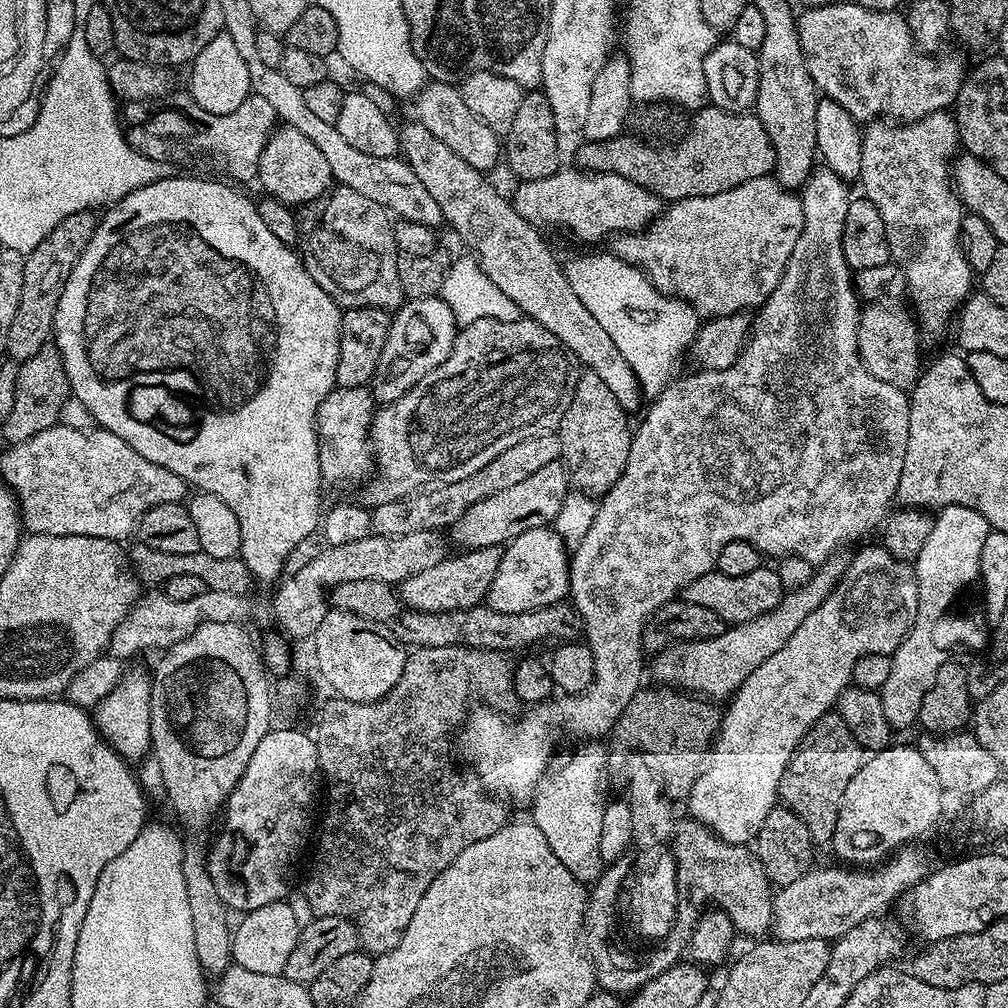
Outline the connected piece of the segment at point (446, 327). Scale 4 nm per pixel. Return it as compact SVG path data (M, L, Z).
M440 296L408 300L395 309L390 334L386 338L386 346L382 346L382 358L378 358L378 366L370 385L372 398L377 405L394 403L402 398L402 394L422 382L430 370L442 366L454 346L457 331L454 314Z

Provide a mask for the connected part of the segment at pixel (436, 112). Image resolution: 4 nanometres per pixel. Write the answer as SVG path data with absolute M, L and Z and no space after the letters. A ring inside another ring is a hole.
M425 83L415 97L414 103L416 103L415 119L418 123L426 126L426 130L430 130L434 138L446 142L446 146L450 146L450 150L454 150L454 154L458 154L462 162L470 162L470 166L485 174L491 173L491 168L499 160L501 163L501 137L494 130L490 130L490 126L486 126L486 122L482 122L482 118L478 118L474 110L470 110L466 102L462 102L460 89L456 84Z

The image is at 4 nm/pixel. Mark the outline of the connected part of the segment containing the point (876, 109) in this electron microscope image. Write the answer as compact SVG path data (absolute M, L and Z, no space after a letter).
M825 2L817 8L805 7L803 11L799 13L796 25L798 42L802 42L802 54L806 58L806 70L810 70L810 78L817 89L825 97L838 102L857 122L887 118L892 122L909 124L955 105L958 90L966 75L966 67L964 68L961 58L954 54L939 56L921 52L908 29L907 15L896 10L870 10L855 2Z

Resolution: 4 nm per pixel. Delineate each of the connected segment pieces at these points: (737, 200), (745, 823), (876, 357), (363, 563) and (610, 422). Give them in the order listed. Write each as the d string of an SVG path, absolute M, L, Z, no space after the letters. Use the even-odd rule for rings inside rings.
M771 175L759 176L742 182L742 186L722 190L722 194L671 201L647 228L619 233L614 240L614 255L640 269L662 295L685 300L701 317L747 313L748 308L759 309L778 286L798 234L802 234L803 221L799 195L783 188Z
M882 546L862 549L849 562L848 568L846 564L840 579L833 586L829 596L808 615L806 622L802 622L802 626L798 626L798 630L794 630L794 634L790 634L786 646L782 646L782 650L778 650L778 654L770 654L770 658L766 658L766 662L762 662L762 666L758 666L758 670L754 670L754 674L750 674L750 678L746 678L746 682L742 682L739 690L727 701L726 707L728 709L726 707L723 709L720 718L720 731L716 734L714 747L711 749L706 763L701 767L699 778L694 782L694 786L687 789L686 792L686 795L688 795L688 808L692 811L689 812L691 819L706 825L714 835L720 836L726 843L751 845L755 841L762 822L766 822L766 814L770 814L770 810L777 807L782 774L788 769L788 763L794 754L794 750L802 742L804 735L812 729L814 722L818 722L818 718L822 718L827 712L833 711L837 698L840 697L845 688L852 684L854 662L866 654L891 654L895 652L912 628L913 622L916 621L917 610L918 582L916 581L915 567L909 561L894 558Z
M872 302L861 311L858 326L858 350L870 374L874 374L874 378L890 386L898 386L905 390L911 389L922 371L922 360L920 364L922 336L918 331L917 321L909 313L908 316L896 308L887 308L884 302Z
M439 531L415 532L405 536L371 535L358 538L358 542L345 542L343 546L329 546L304 570L283 577L276 592L276 620L289 637L315 637L322 618L330 611L326 593L342 582L358 582L358 578L378 578L382 582L399 586L403 580L434 566L446 555L440 545ZM284 584L284 585L283 585ZM288 632L289 633L288 633ZM292 635L292 636L291 636Z
M581 371L574 398L570 398L570 406L558 425L560 460L568 470L573 489L599 498L611 490L618 478L622 478L622 470L626 470L626 462L630 458L634 431L633 425L628 425L628 416L629 413L598 374Z

